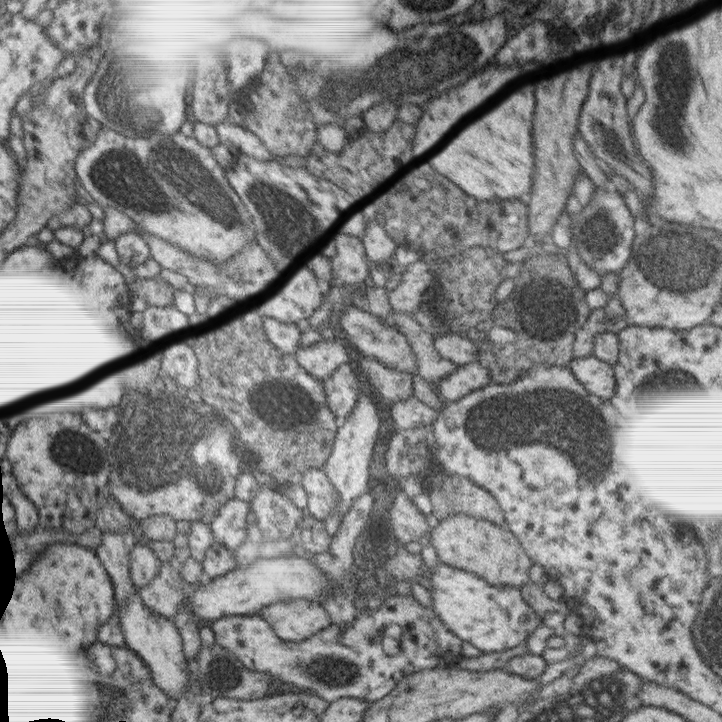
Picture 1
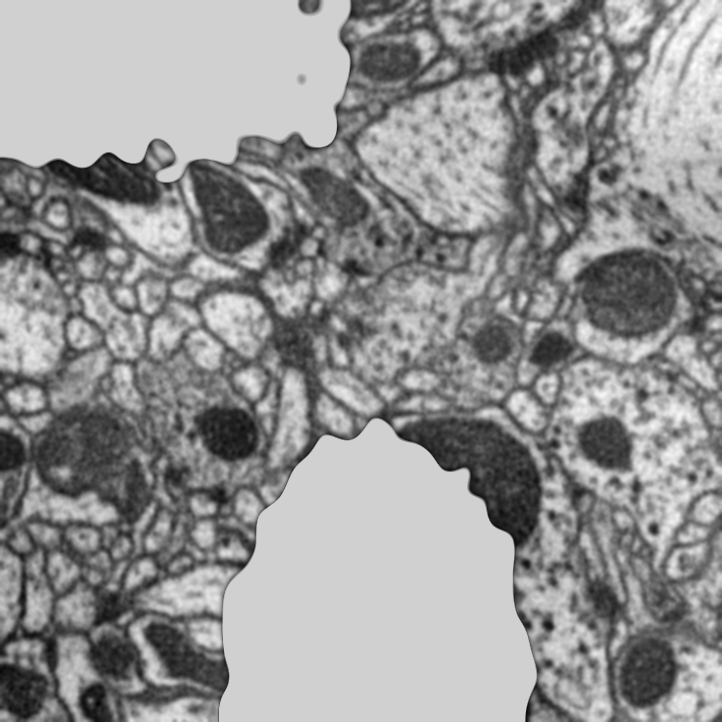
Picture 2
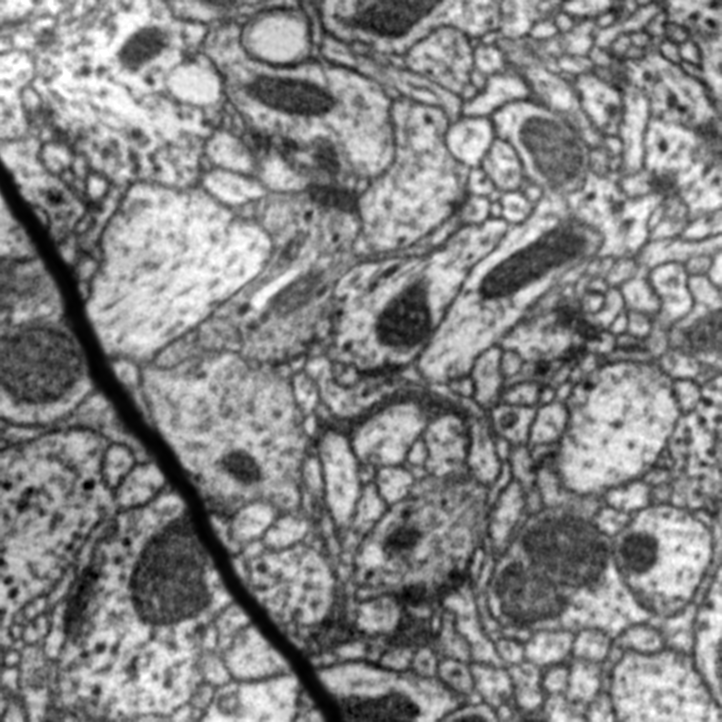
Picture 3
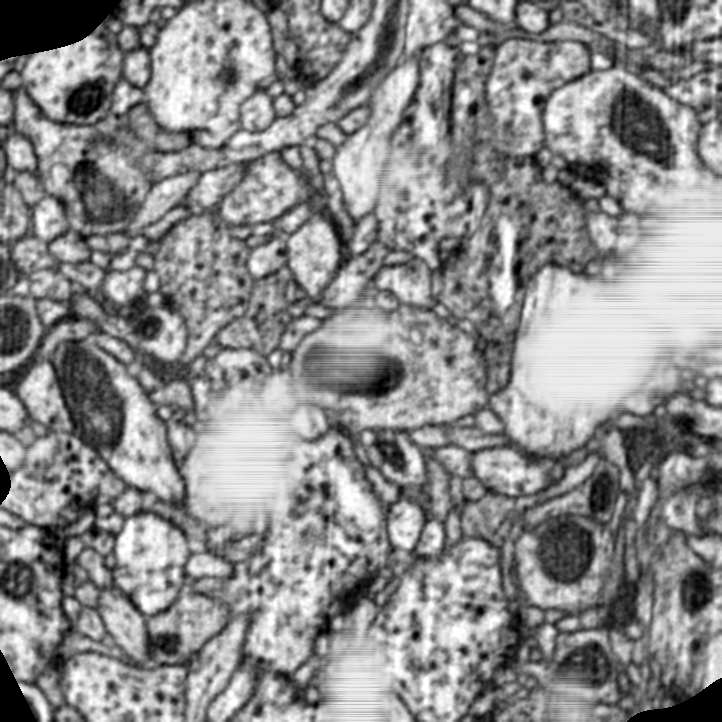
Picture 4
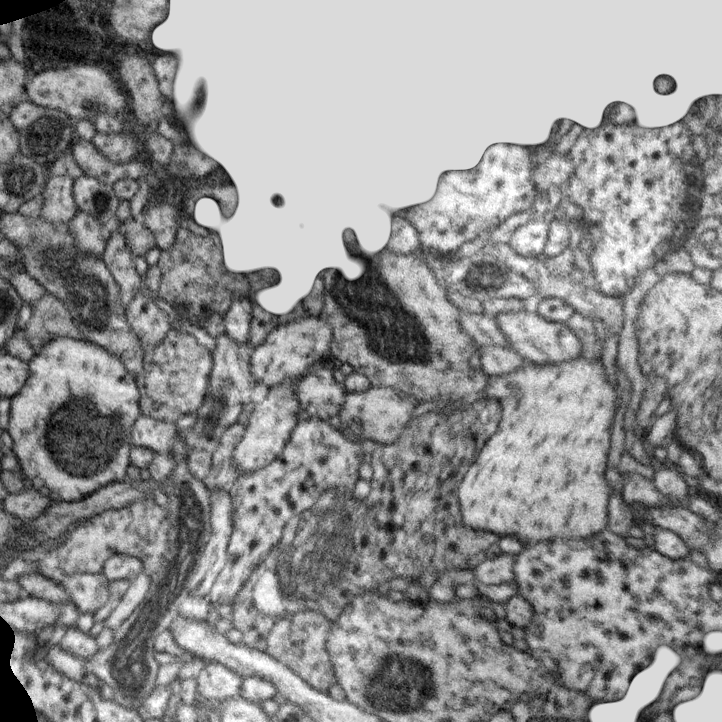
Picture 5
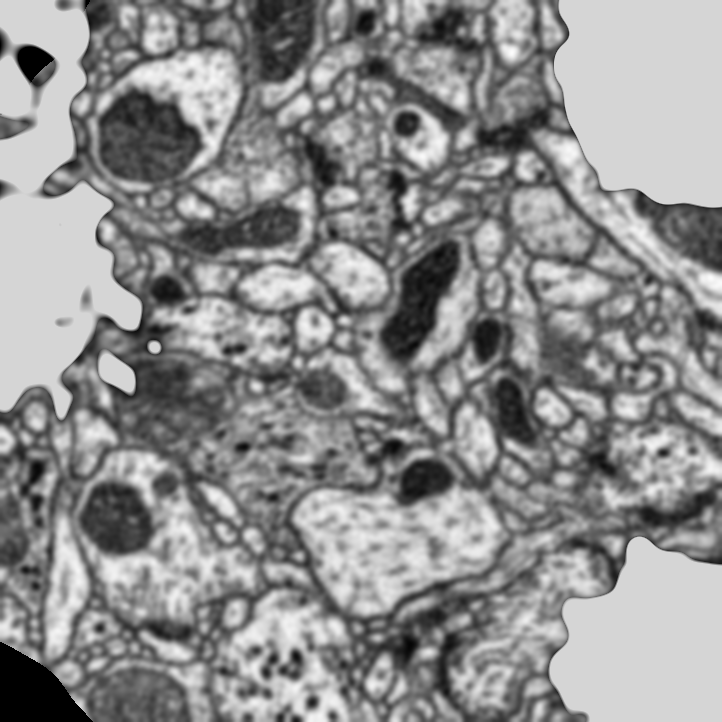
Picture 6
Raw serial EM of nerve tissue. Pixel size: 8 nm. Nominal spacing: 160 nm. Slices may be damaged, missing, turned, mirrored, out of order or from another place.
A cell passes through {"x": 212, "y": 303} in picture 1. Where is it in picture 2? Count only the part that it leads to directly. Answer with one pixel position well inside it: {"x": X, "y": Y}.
{"x": 165, "y": 334}

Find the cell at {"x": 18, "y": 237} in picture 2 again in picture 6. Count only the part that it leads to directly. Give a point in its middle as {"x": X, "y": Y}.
{"x": 163, "y": 119}

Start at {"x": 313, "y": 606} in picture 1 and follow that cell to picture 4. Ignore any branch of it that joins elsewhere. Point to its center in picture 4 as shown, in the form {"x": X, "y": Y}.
{"x": 37, "y": 392}

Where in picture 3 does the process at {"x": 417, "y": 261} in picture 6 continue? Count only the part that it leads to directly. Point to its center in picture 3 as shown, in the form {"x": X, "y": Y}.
{"x": 239, "y": 431}

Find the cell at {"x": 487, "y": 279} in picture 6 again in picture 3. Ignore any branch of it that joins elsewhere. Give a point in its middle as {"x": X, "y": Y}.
{"x": 249, "y": 525}

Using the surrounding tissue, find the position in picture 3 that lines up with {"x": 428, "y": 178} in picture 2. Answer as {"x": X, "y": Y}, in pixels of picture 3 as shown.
{"x": 204, "y": 275}

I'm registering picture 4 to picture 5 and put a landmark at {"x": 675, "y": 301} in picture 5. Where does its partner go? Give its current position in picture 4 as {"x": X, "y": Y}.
{"x": 554, "y": 581}

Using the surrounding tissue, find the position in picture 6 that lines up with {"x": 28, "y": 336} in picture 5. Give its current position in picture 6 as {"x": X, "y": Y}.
{"x": 204, "y": 38}

